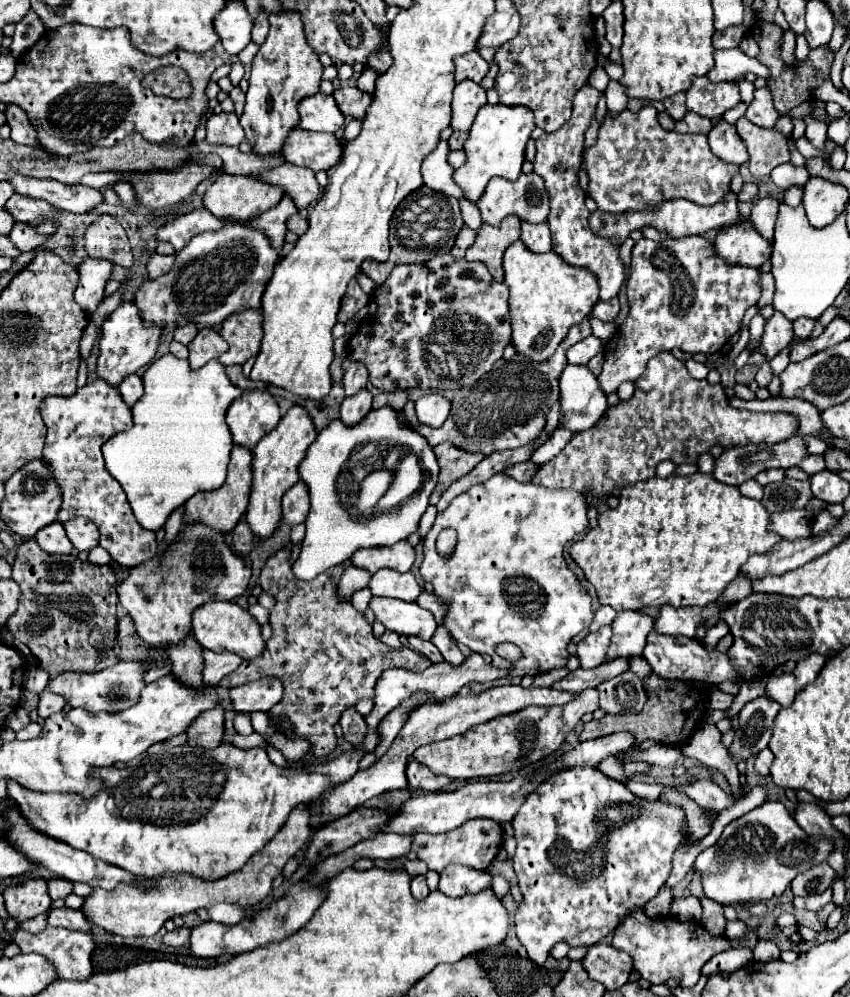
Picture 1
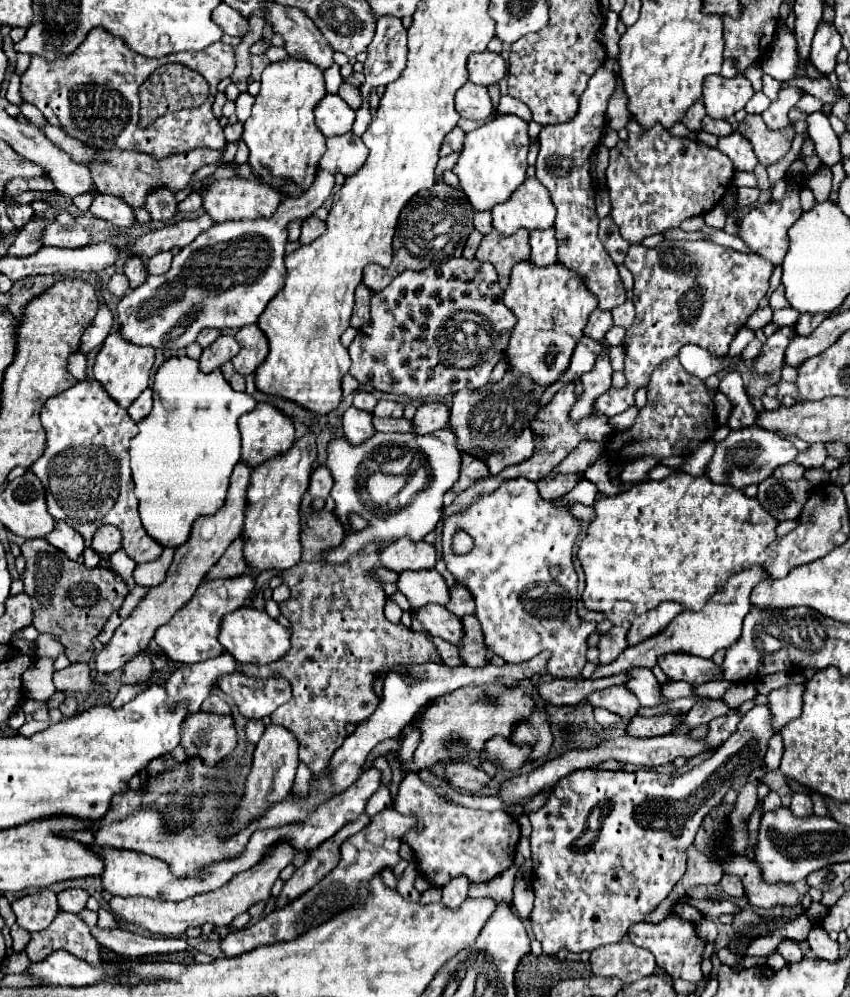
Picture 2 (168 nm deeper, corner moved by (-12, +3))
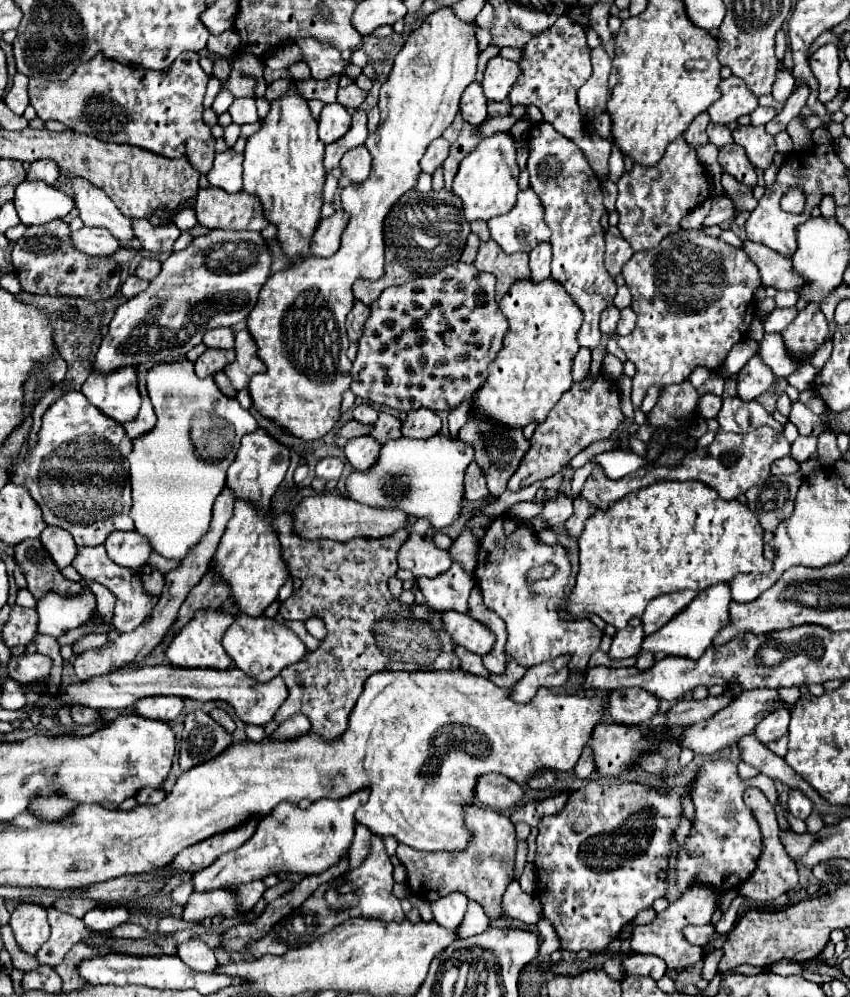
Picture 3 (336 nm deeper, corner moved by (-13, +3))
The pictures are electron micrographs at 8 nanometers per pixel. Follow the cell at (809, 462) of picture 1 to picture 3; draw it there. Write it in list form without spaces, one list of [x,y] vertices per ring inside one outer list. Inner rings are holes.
[[[799,435],[791,445],[791,457],[797,463],[803,463],[803,461],[811,459],[815,453],[817,453],[817,437],[813,437],[813,435],[809,435],[809,437]]]

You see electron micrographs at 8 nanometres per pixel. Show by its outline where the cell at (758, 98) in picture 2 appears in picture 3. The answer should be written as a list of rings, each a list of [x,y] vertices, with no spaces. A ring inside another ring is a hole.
[[[757,107],[751,113],[751,123],[753,125],[765,125],[769,119],[775,117],[775,109],[773,107]]]

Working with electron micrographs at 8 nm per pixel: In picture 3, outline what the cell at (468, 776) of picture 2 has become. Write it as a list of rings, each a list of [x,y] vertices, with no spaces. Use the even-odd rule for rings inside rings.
[[[497,773],[481,775],[475,783],[475,799],[499,811],[517,805],[521,795],[523,795],[523,789],[519,787],[519,783],[507,779],[505,775],[497,775]]]

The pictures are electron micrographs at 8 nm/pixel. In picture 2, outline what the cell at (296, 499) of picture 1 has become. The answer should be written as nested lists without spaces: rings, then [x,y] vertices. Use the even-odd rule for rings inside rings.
[[[318,467],[318,469],[312,473],[312,477],[310,477],[310,487],[308,487],[308,491],[310,491],[312,497],[322,497],[322,499],[326,499],[326,497],[330,495],[330,491],[332,491],[332,483],[334,483],[332,473],[330,473],[326,467]]]

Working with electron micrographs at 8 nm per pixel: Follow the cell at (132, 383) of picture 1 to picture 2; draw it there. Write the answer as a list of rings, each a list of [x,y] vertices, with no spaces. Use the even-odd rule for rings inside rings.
[[[146,389],[146,391],[140,393],[140,397],[128,407],[128,415],[138,423],[138,419],[148,417],[150,411],[152,411],[152,391]]]

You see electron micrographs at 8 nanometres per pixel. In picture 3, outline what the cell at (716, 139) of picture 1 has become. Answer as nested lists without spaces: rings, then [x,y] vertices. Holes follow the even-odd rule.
[[[729,143],[725,147],[719,147],[719,165],[725,173],[735,177],[743,185],[749,185],[749,187],[757,185],[757,171],[749,163],[745,149],[741,149],[737,143]]]

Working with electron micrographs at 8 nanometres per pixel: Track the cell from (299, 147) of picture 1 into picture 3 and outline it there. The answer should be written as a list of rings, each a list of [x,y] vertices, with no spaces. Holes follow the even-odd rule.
[[[359,145],[359,147],[353,147],[351,151],[347,151],[341,159],[341,169],[349,181],[353,181],[353,183],[365,181],[371,171],[371,155],[369,155],[367,147]]]

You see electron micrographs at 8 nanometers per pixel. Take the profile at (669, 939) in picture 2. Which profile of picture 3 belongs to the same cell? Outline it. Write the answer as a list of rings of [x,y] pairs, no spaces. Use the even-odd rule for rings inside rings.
[[[701,883],[693,885],[675,903],[671,903],[663,913],[659,913],[653,923],[639,925],[633,929],[631,949],[635,953],[651,953],[651,955],[661,957],[669,969],[687,969],[687,967],[699,963],[703,959],[703,947],[691,945],[685,939],[683,929],[693,923],[711,923],[711,915],[717,909],[717,899],[719,899],[719,891],[715,891],[713,887],[707,887]]]

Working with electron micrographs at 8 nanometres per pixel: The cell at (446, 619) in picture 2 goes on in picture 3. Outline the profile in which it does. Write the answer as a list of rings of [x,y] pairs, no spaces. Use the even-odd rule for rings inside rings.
[[[441,611],[441,621],[443,629],[457,645],[463,645],[477,655],[485,655],[485,651],[491,651],[493,635],[489,635],[489,631],[485,631],[485,627],[481,627],[481,623],[471,619],[467,613]]]

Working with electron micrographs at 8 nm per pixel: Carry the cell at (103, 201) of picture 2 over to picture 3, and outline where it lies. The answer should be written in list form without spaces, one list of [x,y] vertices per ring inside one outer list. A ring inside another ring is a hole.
[[[131,219],[131,225],[133,225],[135,237],[141,241],[141,245],[147,251],[155,251],[155,253],[171,253],[173,243],[181,233],[175,225],[153,227],[147,219]]]

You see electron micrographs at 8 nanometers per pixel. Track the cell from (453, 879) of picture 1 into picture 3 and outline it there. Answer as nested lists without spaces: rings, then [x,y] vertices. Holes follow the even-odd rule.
[[[449,893],[431,903],[433,919],[443,927],[457,927],[463,921],[467,909],[467,897],[461,893]]]

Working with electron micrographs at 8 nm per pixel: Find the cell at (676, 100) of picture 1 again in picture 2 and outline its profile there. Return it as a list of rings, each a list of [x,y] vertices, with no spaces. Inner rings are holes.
[[[694,103],[694,105],[686,111],[682,123],[684,123],[690,131],[700,131],[700,129],[702,129],[702,117],[704,117],[704,115],[706,115],[704,105],[702,105],[702,103]]]

